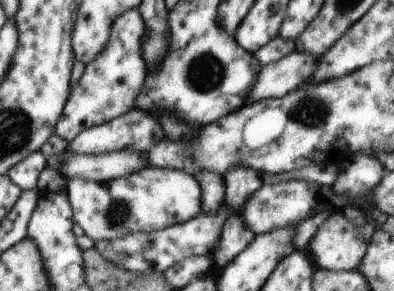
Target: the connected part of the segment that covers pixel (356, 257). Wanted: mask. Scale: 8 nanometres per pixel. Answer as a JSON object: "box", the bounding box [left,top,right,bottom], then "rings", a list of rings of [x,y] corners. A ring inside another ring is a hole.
{"box":[308,208,375,272],"rings":[[[359,208],[350,209],[348,212],[334,211],[319,225],[317,233],[309,243],[308,253],[316,267],[342,272],[359,270],[373,233],[375,228]]]}

